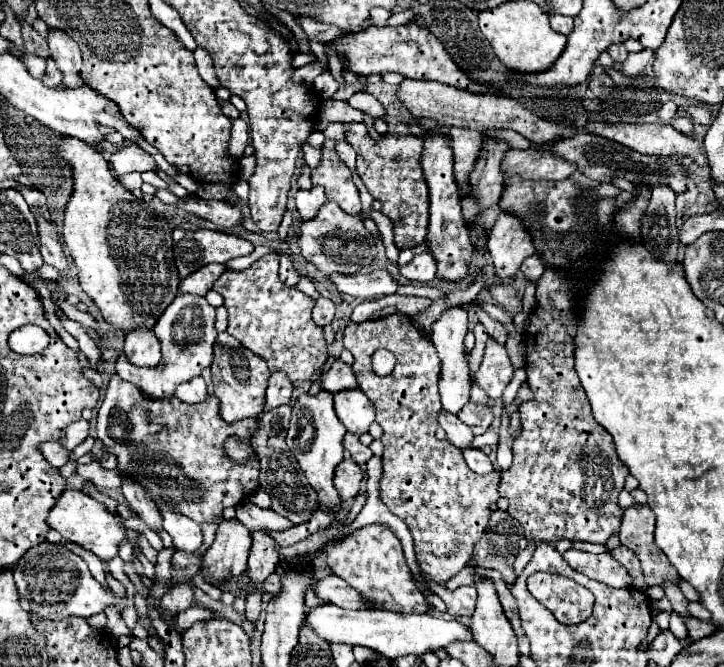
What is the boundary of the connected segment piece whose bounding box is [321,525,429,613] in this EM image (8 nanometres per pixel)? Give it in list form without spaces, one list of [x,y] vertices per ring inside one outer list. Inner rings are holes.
[[[365,525],[351,535],[327,541],[321,549],[327,555],[327,565],[331,571],[345,579],[359,595],[365,595],[373,607],[399,613],[425,613],[429,609],[425,595],[417,589],[405,563],[401,541],[391,529],[383,525]]]

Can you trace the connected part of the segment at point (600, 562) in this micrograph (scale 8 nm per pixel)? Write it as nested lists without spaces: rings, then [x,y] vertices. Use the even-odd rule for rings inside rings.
[[[569,549],[563,553],[563,557],[571,569],[587,575],[589,579],[601,581],[609,587],[631,587],[631,575],[621,563],[611,557],[611,553],[593,555],[579,549]]]

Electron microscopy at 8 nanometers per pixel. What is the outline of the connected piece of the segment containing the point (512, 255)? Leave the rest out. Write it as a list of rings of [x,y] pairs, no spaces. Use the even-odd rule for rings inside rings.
[[[501,211],[497,223],[493,225],[487,247],[493,257],[495,273],[499,277],[515,275],[523,259],[535,253],[533,237],[525,229],[525,223],[507,211]]]

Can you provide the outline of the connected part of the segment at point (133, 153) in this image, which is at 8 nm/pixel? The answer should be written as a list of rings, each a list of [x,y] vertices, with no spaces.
[[[137,145],[119,149],[117,153],[113,153],[109,157],[109,163],[111,163],[113,175],[125,175],[125,173],[131,173],[131,171],[157,169],[155,159],[147,151],[143,151],[141,147],[137,147]]]

